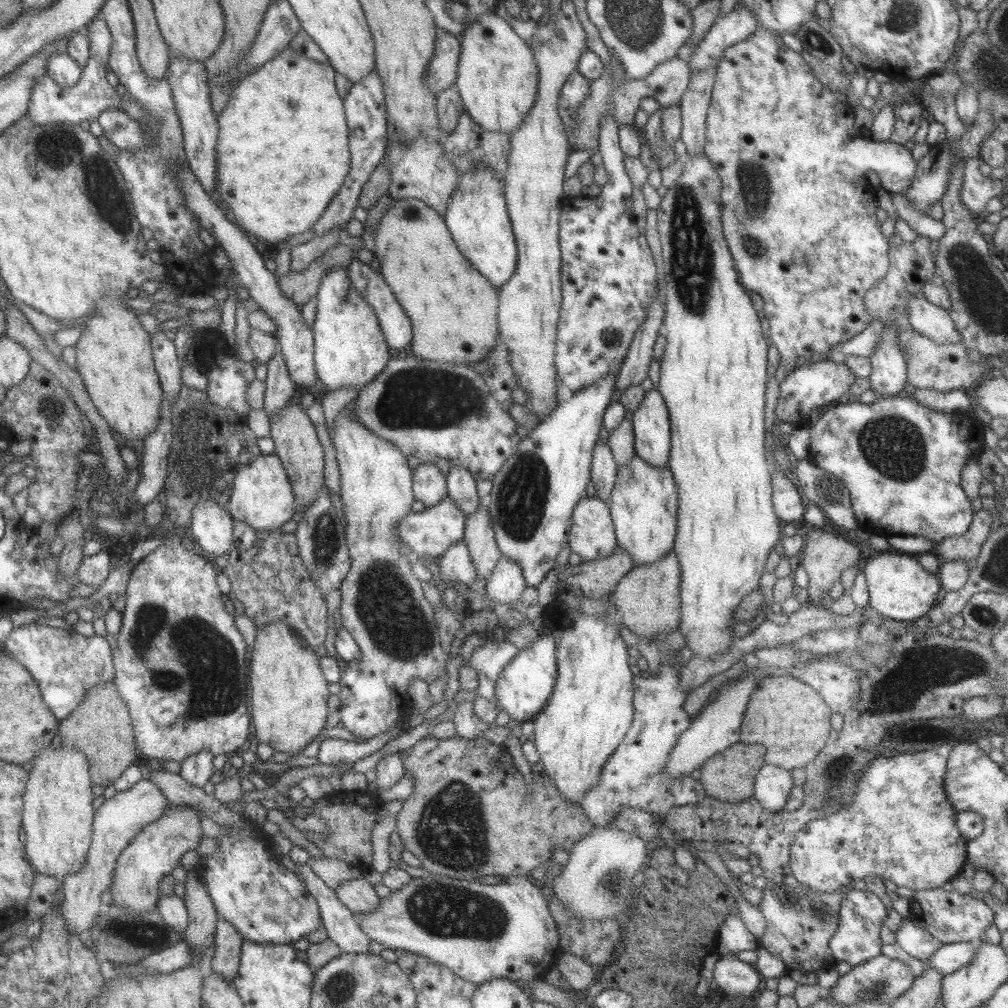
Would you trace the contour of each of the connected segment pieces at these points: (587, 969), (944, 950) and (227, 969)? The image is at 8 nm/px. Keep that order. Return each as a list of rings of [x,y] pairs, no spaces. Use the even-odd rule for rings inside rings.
[[[563,953],[556,961],[562,980],[569,984],[571,989],[582,991],[596,980],[596,967],[583,962],[579,958]]]
[[[953,942],[942,944],[924,963],[933,967],[942,976],[955,972],[975,957],[976,942]]]
[[[218,918],[211,949],[212,972],[231,981],[237,974],[241,944],[244,940],[237,929],[227,921]]]

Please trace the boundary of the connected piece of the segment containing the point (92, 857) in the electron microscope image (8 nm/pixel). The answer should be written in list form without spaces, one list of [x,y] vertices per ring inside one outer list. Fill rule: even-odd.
[[[143,777],[131,788],[105,799],[94,812],[91,844],[85,859],[85,867],[73,875],[60,879],[64,896],[61,903],[61,917],[71,935],[89,931],[91,926],[96,924],[97,916],[100,914],[100,895],[111,886],[117,855],[146,824],[157,820],[162,815],[163,808],[167,804],[169,802],[160,793],[160,788],[157,788],[148,778]]]

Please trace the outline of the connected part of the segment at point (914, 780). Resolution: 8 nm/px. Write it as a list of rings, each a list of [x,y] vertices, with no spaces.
[[[939,746],[933,750],[923,750],[916,752],[913,755],[895,755],[893,758],[879,757],[875,760],[870,760],[856,786],[854,799],[848,806],[844,806],[837,812],[832,812],[829,816],[822,816],[820,819],[809,820],[799,831],[795,833],[794,839],[791,841],[789,849],[789,869],[793,873],[795,881],[803,885],[807,890],[815,893],[831,893],[847,889],[853,882],[864,878],[865,876],[873,875],[880,877],[883,881],[890,880],[897,887],[909,888],[911,891],[935,889],[941,887],[945,882],[950,882],[953,878],[960,875],[964,863],[966,862],[966,838],[961,836],[956,823],[956,810],[951,806],[951,803],[946,799],[943,788],[943,777],[948,761],[949,751],[952,746]]]

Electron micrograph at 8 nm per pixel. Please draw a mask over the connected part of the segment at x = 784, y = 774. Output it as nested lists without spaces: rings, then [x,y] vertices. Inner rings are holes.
[[[763,763],[754,778],[754,794],[752,797],[768,811],[775,812],[783,808],[790,793],[793,781],[790,771],[778,766]]]

